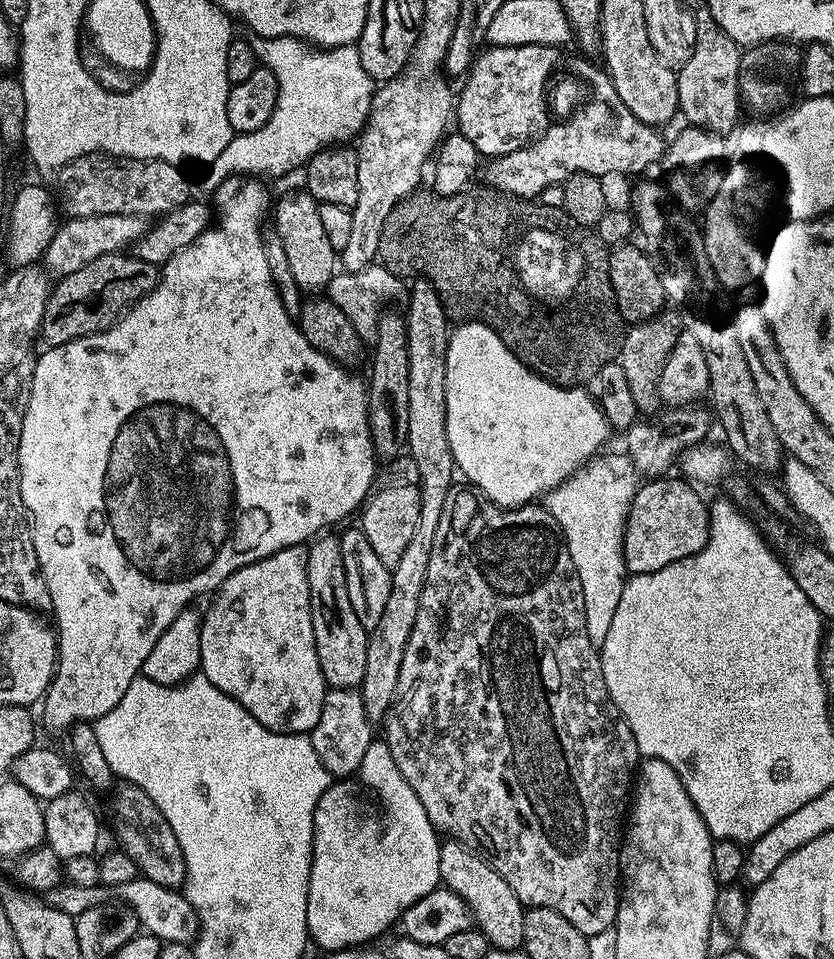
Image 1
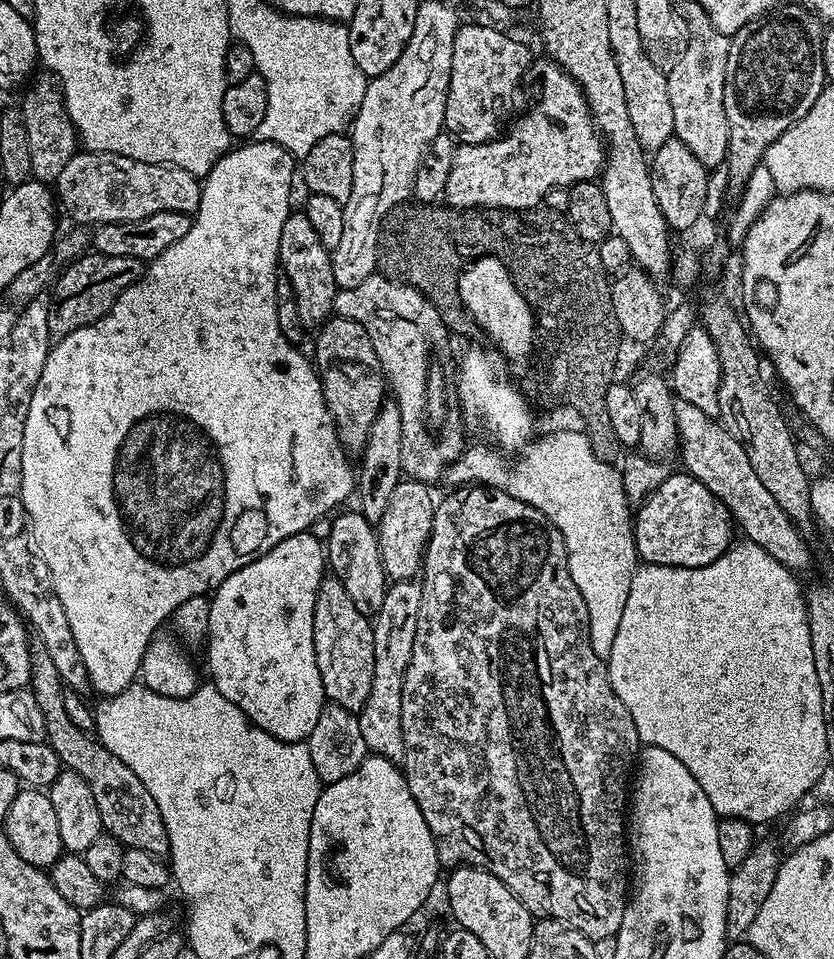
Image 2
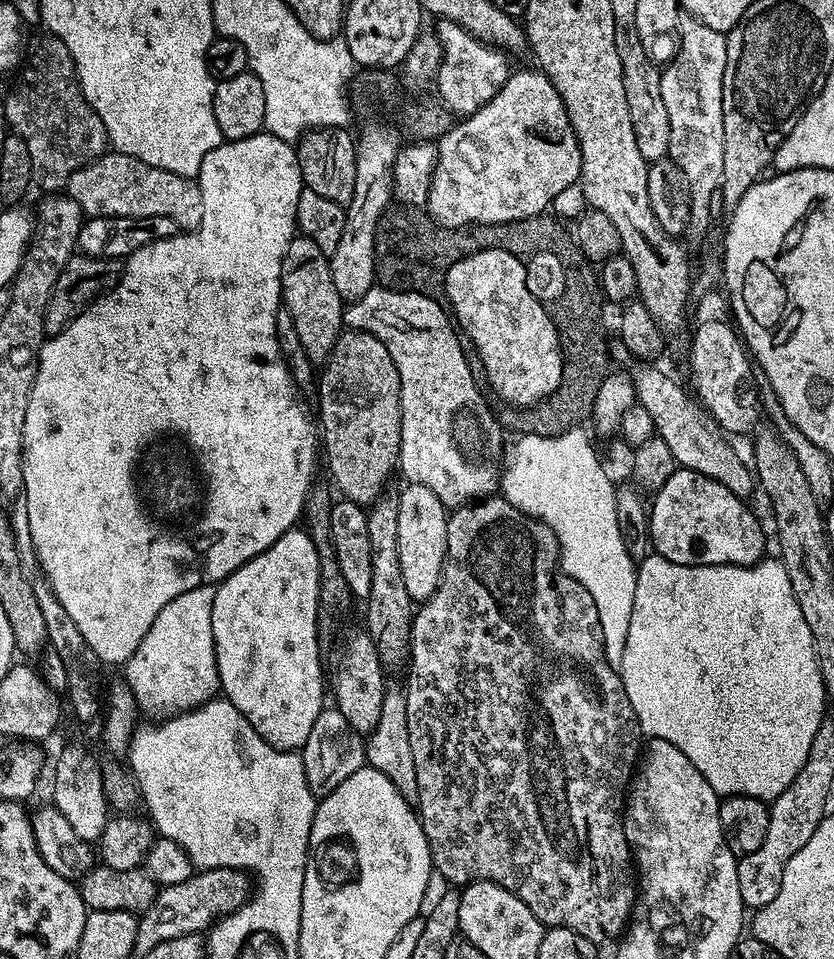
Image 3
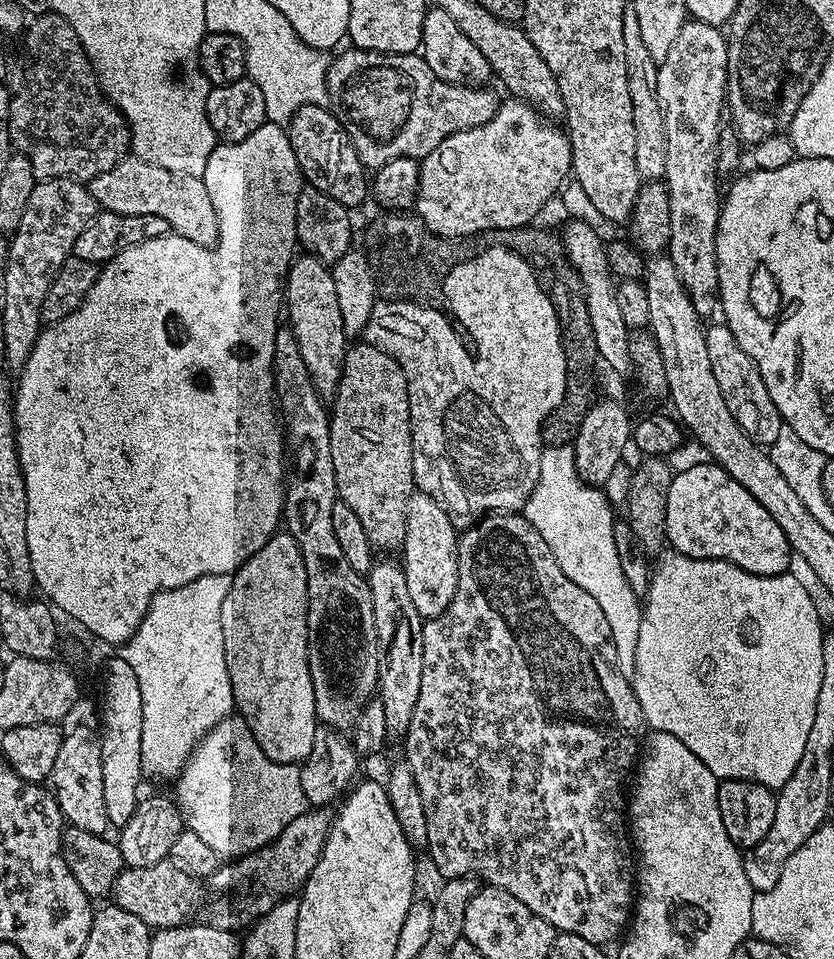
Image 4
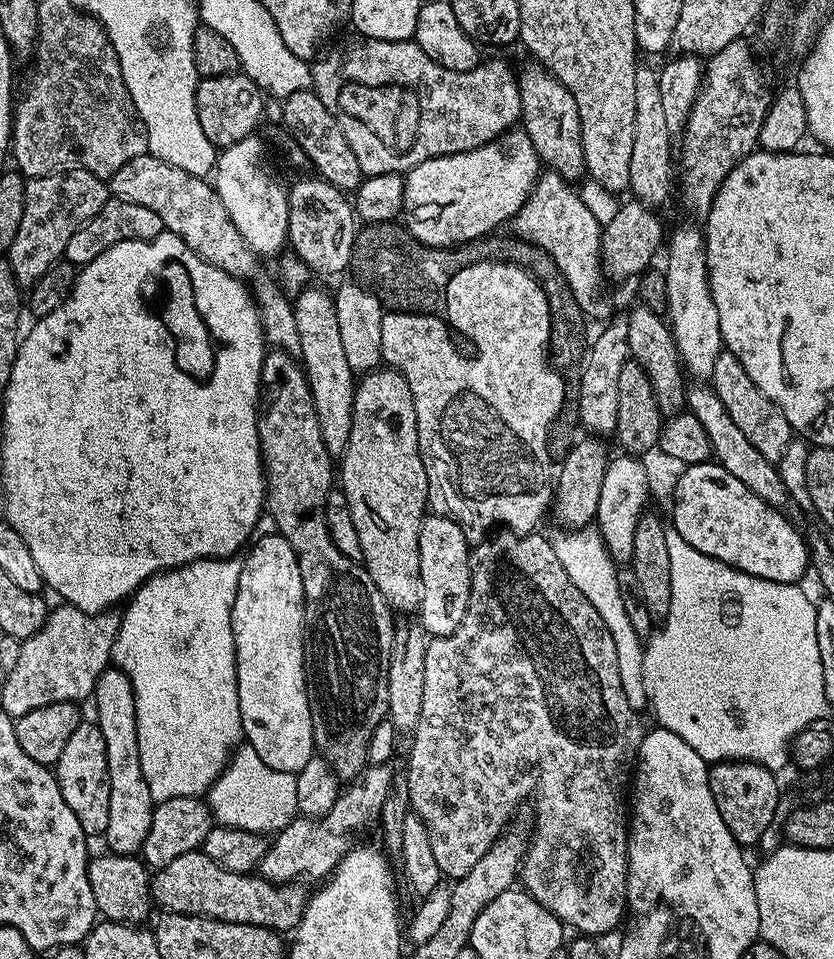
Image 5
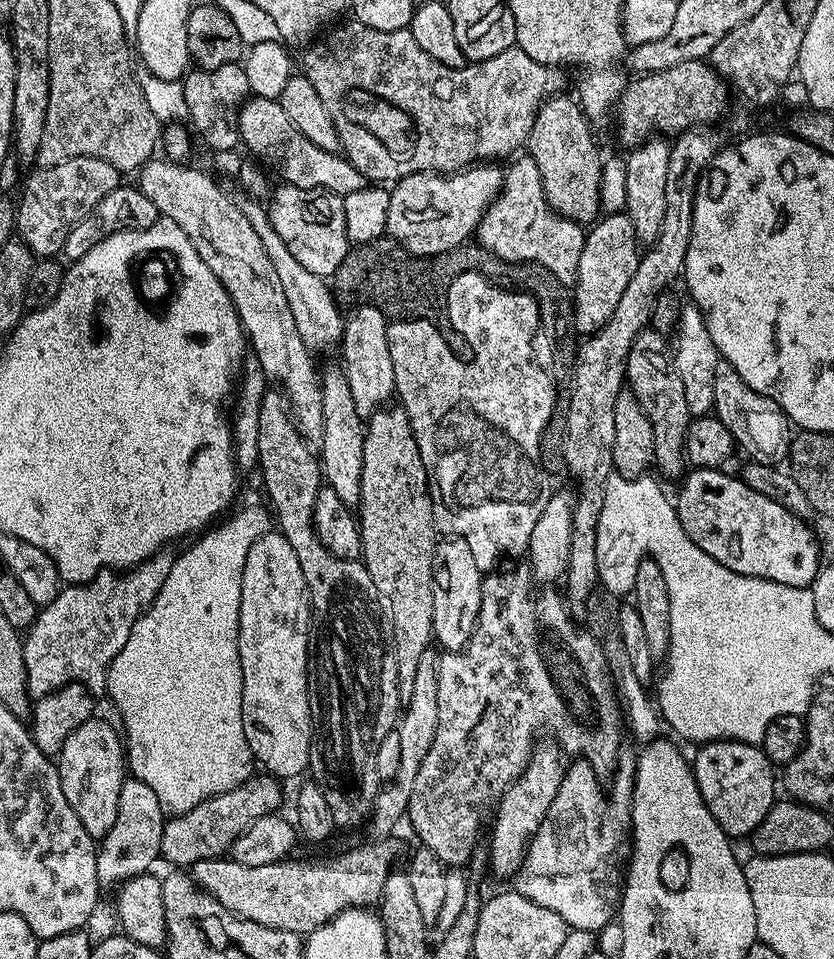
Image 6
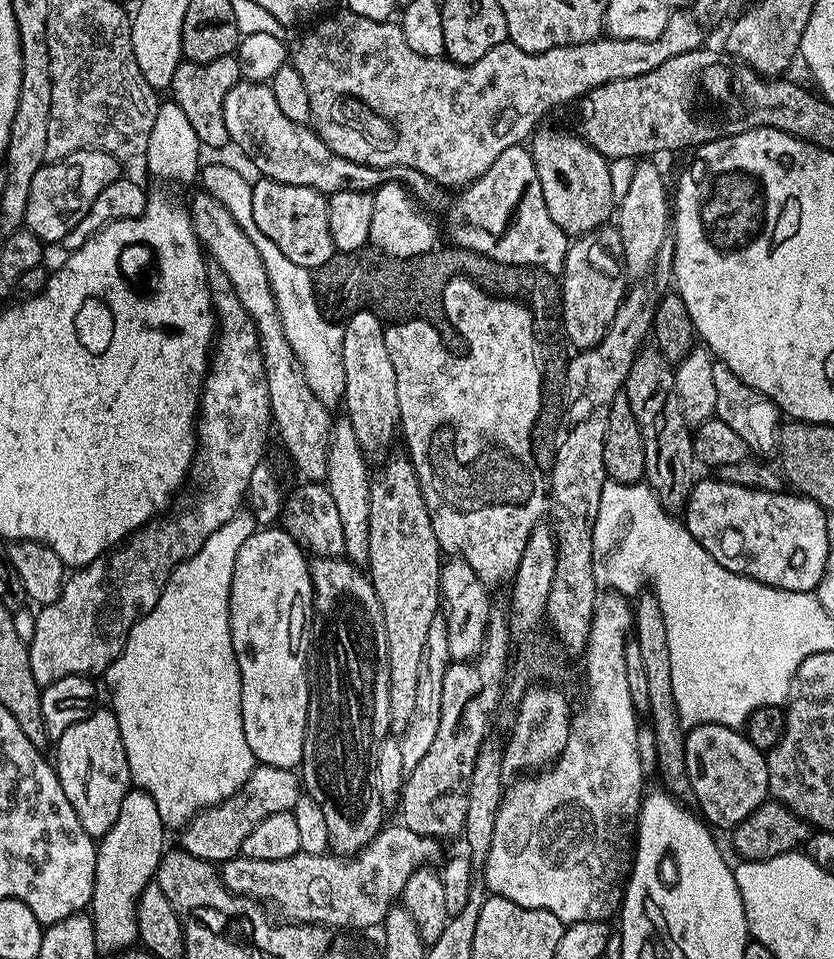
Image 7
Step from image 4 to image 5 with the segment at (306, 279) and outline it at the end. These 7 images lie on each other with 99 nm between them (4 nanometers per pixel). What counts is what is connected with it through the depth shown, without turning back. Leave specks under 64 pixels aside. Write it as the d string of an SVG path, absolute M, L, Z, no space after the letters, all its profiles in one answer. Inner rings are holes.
M304 286L294 296L294 318L298 322L298 359L308 376L310 394L314 398L314 410L322 430L322 442L334 458L343 456L350 442L350 422L354 410L354 394L358 383L357 373L350 370L342 346L342 330L338 330L336 302L331 291Z

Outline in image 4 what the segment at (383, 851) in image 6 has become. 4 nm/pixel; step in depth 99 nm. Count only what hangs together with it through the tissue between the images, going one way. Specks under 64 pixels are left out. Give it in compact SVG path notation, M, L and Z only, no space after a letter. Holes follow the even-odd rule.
M171 862L143 866L141 869L125 867L118 874L110 896L119 908L142 918L149 930L176 928L191 917L188 915L200 896L200 888L196 884L199 884L197 877Z

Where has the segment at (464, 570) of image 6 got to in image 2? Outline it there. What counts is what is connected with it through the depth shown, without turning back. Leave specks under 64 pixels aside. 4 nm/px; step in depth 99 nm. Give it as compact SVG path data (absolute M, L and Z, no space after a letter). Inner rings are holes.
M401 479L400 484L394 486L394 495L390 497L390 506L386 506L386 514L380 516L380 557L384 575L389 581L411 580L421 571L437 505L428 488L431 487L423 480Z

